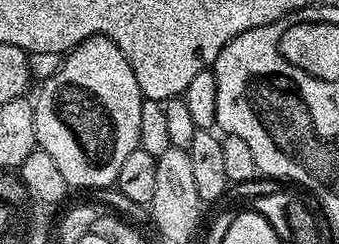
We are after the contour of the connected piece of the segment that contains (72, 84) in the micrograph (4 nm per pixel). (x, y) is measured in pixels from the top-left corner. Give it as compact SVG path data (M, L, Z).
M101 34L88 38L73 50L69 50L61 61L58 72L43 79L39 86L40 95L34 98L36 146L54 159L62 176L66 176L69 187L111 187L122 163L126 161L126 156L130 156L130 152L134 152L140 145L138 123L142 121L142 104L146 100L138 88L134 68L130 68L118 44Z

